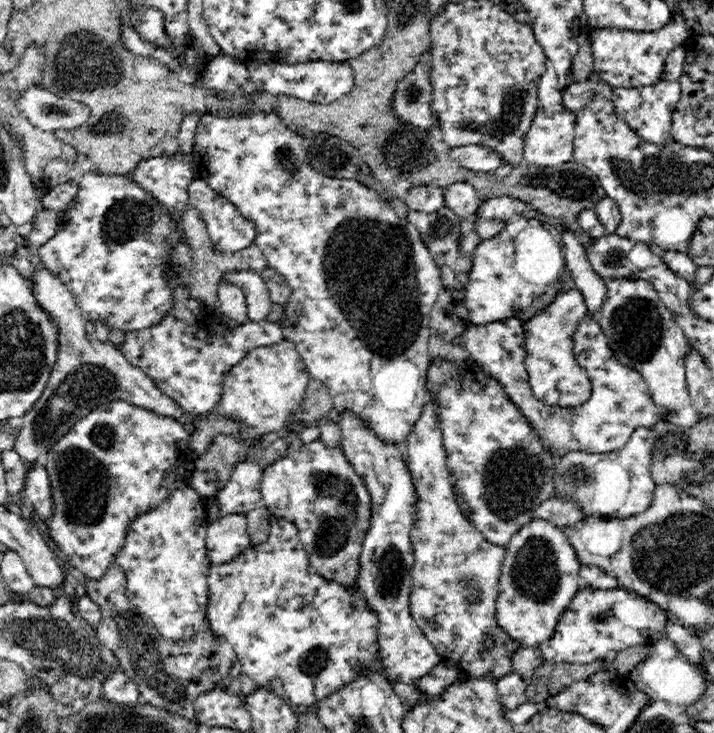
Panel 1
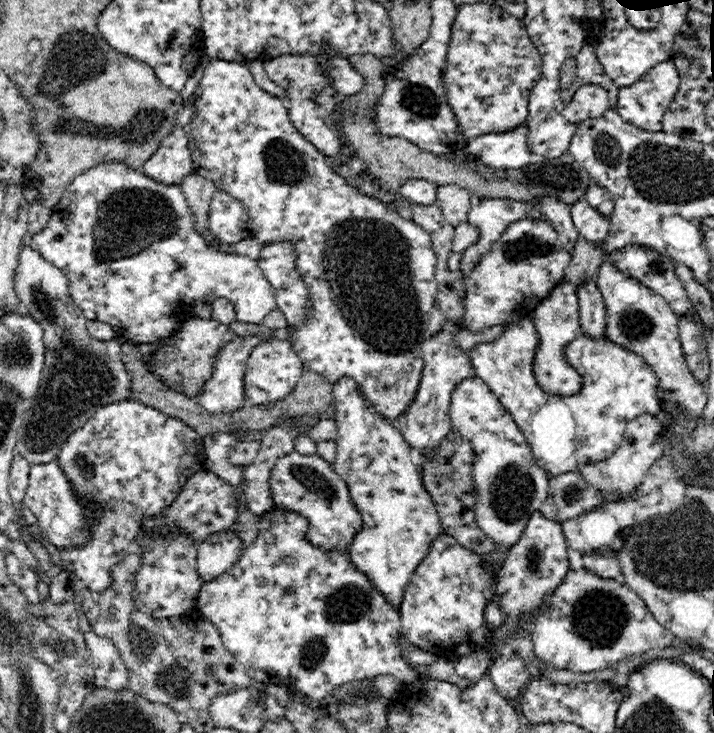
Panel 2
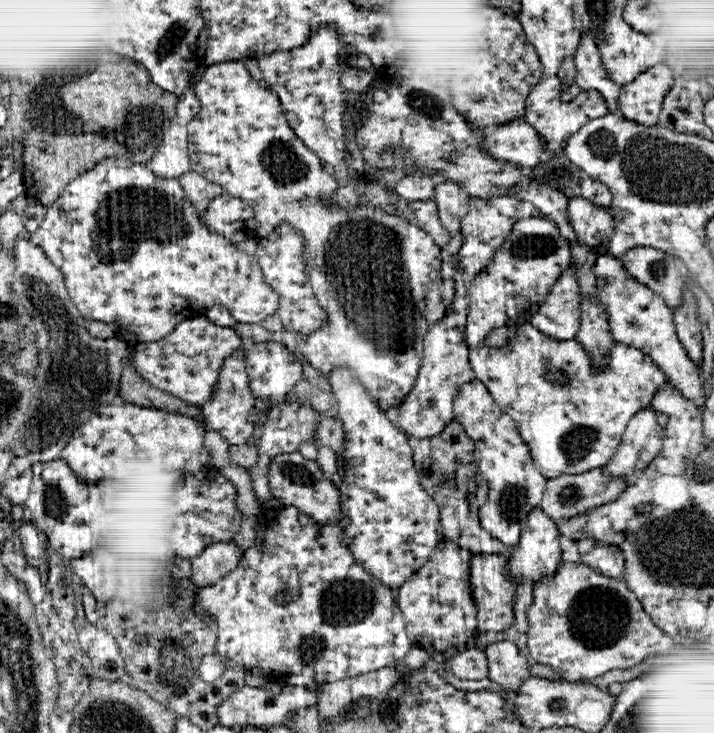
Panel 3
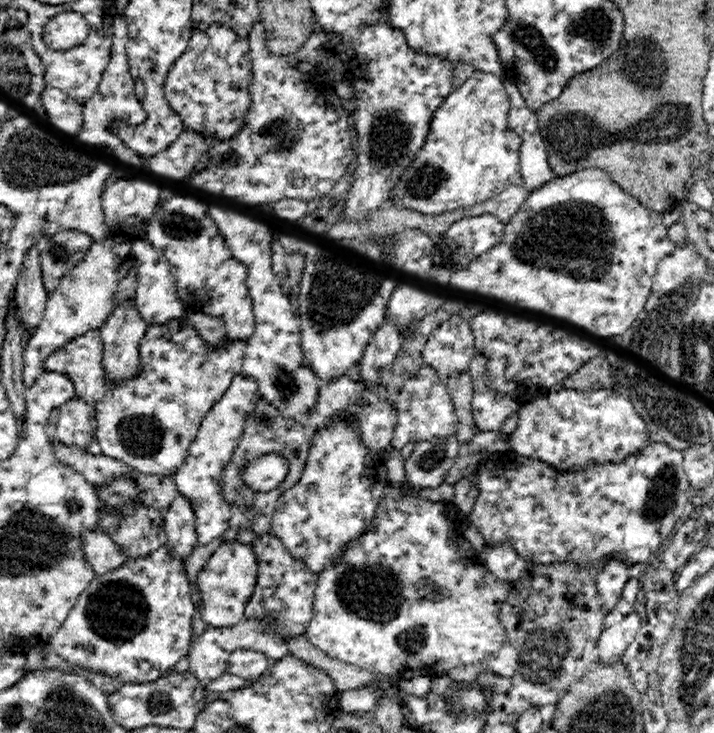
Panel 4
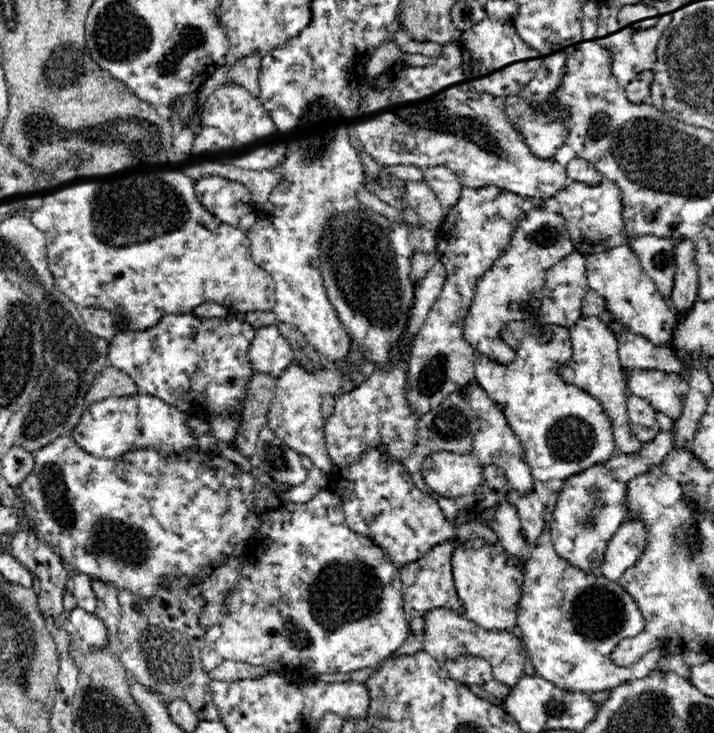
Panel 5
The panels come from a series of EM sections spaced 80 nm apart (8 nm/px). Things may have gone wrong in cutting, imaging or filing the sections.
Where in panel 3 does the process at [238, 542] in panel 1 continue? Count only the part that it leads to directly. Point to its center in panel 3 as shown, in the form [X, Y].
[217, 560]

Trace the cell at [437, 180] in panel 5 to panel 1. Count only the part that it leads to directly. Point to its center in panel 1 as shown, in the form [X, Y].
[464, 198]

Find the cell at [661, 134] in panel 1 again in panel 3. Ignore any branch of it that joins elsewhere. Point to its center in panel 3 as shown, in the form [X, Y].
[642, 102]

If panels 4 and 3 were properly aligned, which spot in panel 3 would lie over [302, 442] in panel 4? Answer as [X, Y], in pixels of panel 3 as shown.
[415, 452]

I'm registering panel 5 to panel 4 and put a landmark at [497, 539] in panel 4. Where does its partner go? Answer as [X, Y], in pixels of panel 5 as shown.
[219, 542]

